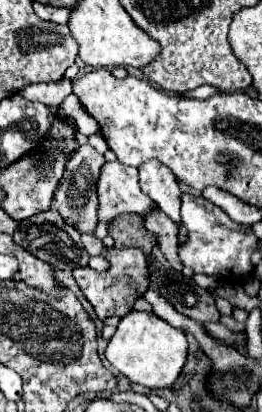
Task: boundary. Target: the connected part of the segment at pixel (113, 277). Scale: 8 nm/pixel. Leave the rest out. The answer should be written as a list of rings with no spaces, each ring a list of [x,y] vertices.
[[[83,236],[83,246],[89,254],[103,254],[109,262],[111,262],[111,270],[109,272],[95,272],[93,276],[89,278],[83,278],[83,280],[77,280],[81,292],[85,294],[85,298],[91,302],[91,306],[95,308],[95,314],[99,320],[105,320],[107,316],[125,316],[131,308],[133,308],[133,302],[137,298],[141,298],[147,288],[149,288],[149,282],[147,282],[147,260],[143,256],[141,250],[133,248],[133,250],[109,250],[105,252],[103,248],[103,242],[97,240],[95,236]]]

